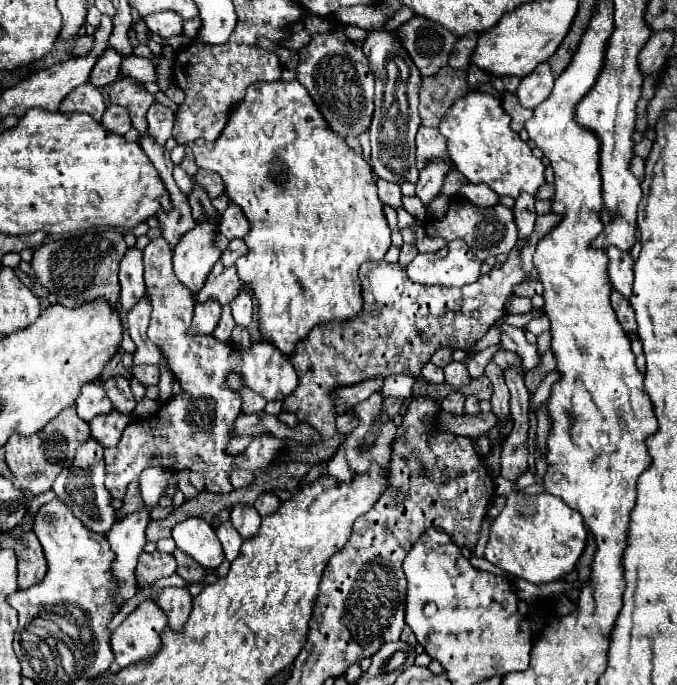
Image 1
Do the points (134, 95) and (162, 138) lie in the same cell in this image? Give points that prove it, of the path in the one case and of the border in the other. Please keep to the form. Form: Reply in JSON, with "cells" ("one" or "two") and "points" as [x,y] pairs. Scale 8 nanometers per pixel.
{"cells":"two","points":[[147,132],[148,121],[146,116],[148,110],[156,102]]}

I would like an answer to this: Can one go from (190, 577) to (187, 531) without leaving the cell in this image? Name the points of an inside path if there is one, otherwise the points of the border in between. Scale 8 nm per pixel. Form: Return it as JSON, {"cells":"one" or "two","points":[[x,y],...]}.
{"cells":"two","points":[[177,548],[184,551],[189,557],[192,557],[207,571]]}

